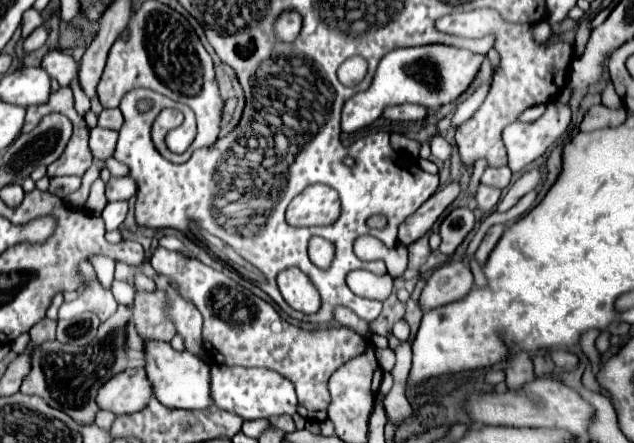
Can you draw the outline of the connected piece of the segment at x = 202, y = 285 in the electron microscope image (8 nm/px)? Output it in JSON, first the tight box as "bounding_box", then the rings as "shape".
{"bounding_box":[150,247,366,421],"shape":[[[158,247],[154,251],[150,263],[156,273],[174,277],[180,285],[182,295],[188,297],[202,313],[202,317],[204,317],[202,341],[204,341],[204,347],[208,349],[208,353],[212,355],[212,359],[216,359],[216,363],[242,365],[242,367],[264,367],[264,369],[272,369],[276,373],[280,373],[282,377],[286,377],[288,381],[294,383],[294,389],[298,395],[298,413],[304,419],[316,419],[322,413],[322,421],[326,419],[326,409],[330,405],[328,379],[338,367],[342,367],[342,363],[348,363],[350,357],[354,359],[360,355],[360,351],[366,351],[366,339],[362,335],[358,335],[356,331],[350,331],[348,327],[326,327],[326,329],[316,329],[316,331],[300,329],[300,327],[280,319],[280,315],[276,313],[276,309],[270,303],[262,301],[252,291],[244,289],[242,285],[238,285],[234,279],[230,279],[222,271],[216,271],[216,269],[204,265],[202,261],[190,259],[182,253]]]}

